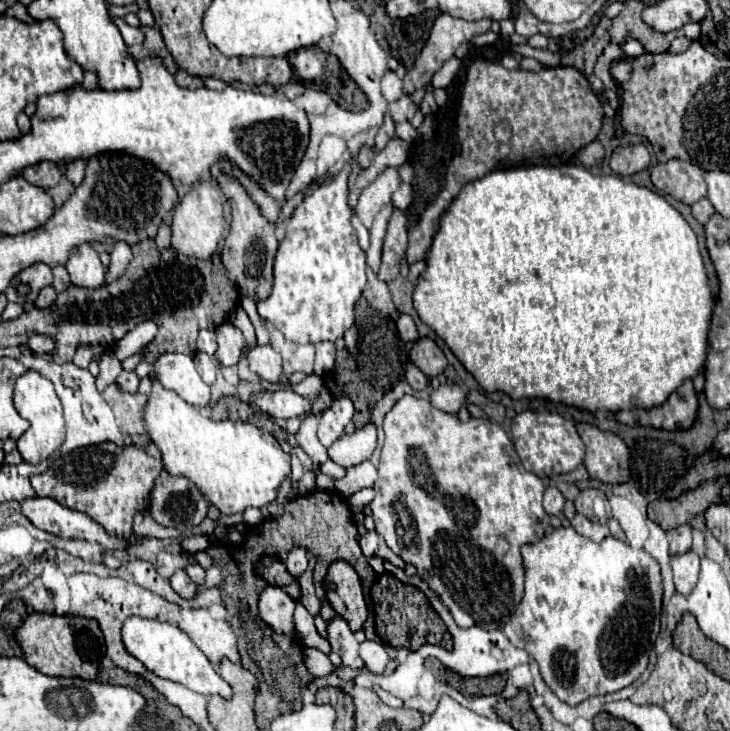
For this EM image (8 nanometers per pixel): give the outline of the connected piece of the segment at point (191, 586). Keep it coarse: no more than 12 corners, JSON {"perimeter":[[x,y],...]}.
{"perimeter":[[177,570],[171,588],[183,598],[195,598],[197,584]]}

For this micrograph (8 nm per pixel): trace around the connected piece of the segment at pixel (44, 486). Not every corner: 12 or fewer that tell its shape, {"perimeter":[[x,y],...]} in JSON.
{"perimeter":[[135,444],[77,448],[33,476],[37,496],[127,538],[161,460]]}

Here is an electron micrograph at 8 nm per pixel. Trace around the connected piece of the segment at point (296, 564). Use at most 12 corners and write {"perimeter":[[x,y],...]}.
{"perimeter":[[301,546],[289,552],[285,566],[293,576],[307,568],[307,550]]}

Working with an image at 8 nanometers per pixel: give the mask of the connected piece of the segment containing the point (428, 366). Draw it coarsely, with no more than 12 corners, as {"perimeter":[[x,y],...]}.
{"perimeter":[[419,338],[411,360],[429,376],[447,368],[443,350]]}

